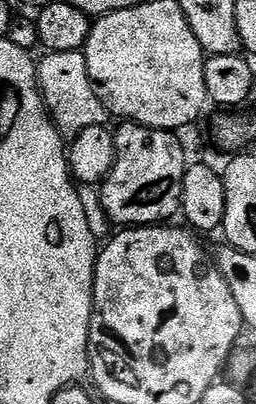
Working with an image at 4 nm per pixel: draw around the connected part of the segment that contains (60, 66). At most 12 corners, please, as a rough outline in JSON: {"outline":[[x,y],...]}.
{"outline":[[83,51],[47,53],[37,67],[47,112],[73,138],[110,116]]}

